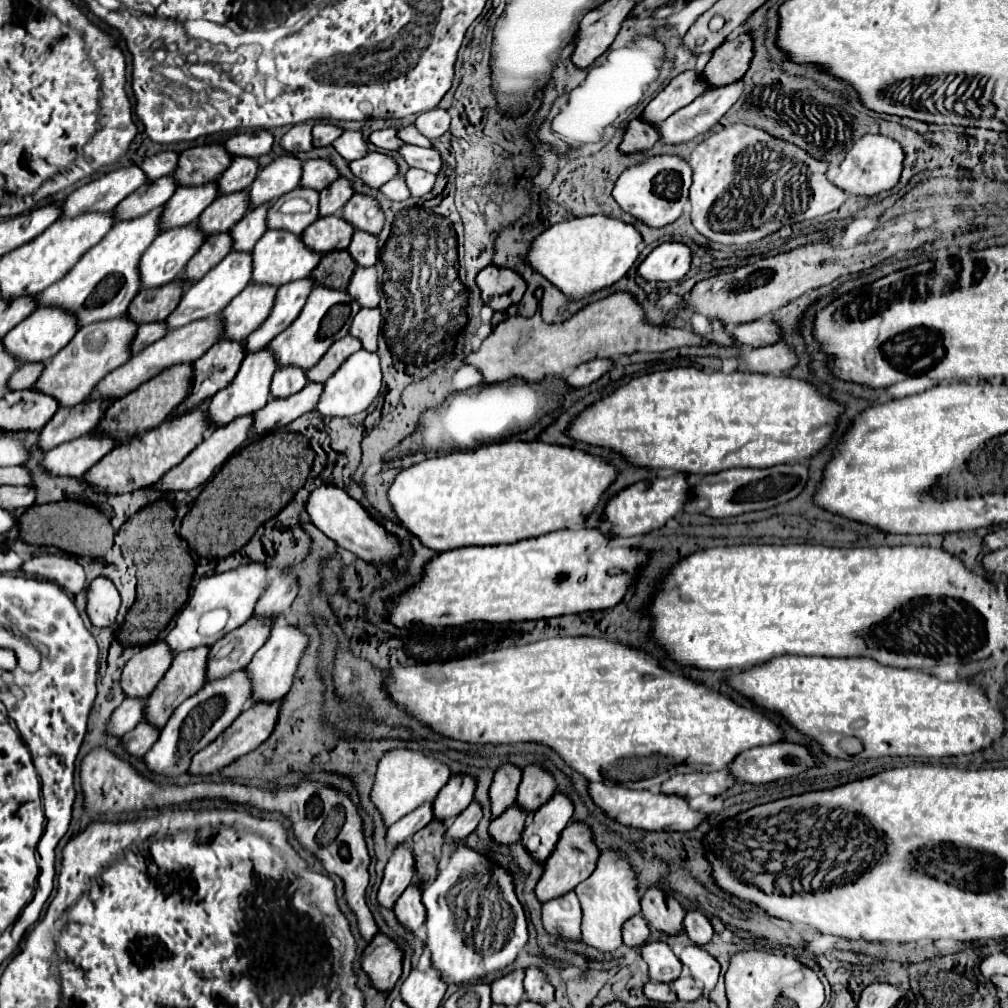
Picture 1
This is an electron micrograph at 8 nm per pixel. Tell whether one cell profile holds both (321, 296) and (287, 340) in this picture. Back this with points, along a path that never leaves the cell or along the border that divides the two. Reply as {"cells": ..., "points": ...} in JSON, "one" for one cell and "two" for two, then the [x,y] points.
{"cells":"one","points":[[304,319]]}

